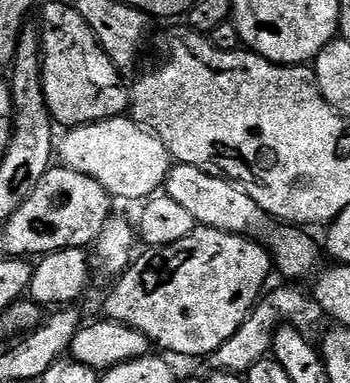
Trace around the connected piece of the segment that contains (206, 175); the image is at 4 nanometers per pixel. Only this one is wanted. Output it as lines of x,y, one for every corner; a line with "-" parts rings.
174,163
170,167
167,178
163,185
164,195
171,197
175,202
179,202
179,206
185,207
191,213
191,218
202,228
214,228
215,230
223,230
224,232
234,232
237,236
247,236
256,238
260,243
264,244
269,255
273,258
273,267
279,273
282,272
286,276
286,281
301,282
304,276
309,276
317,268
317,248
319,252
319,244
308,236
308,231
302,230
297,226
290,226
280,222
274,222
264,210
258,206
255,201
238,188
231,180
226,180
223,176
213,176
209,172
201,172
199,166
191,166
190,164

